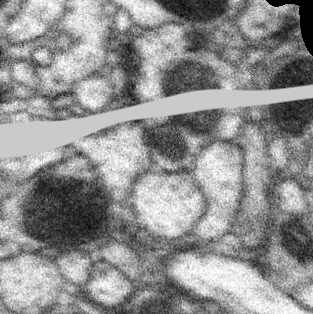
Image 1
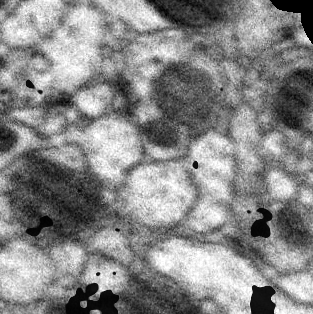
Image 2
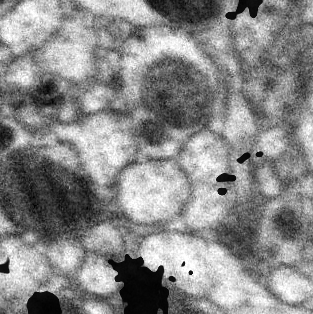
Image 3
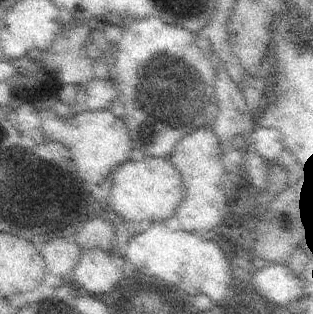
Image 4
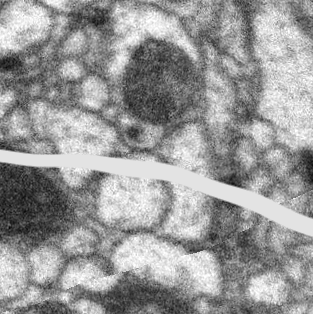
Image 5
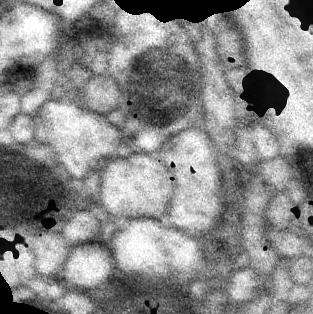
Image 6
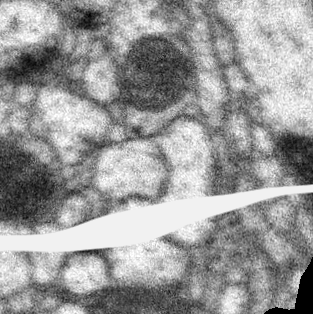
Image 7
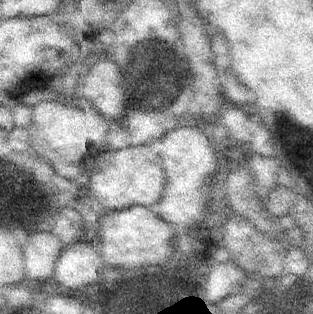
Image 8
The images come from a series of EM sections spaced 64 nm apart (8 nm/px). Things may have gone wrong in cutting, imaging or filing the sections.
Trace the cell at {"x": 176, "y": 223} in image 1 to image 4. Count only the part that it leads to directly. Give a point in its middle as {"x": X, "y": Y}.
{"x": 150, "y": 190}

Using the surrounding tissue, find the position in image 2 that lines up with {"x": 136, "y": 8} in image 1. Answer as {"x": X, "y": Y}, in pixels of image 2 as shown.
{"x": 138, "y": 17}

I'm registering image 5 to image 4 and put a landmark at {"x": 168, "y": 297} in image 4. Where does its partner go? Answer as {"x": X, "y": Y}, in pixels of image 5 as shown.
{"x": 173, "y": 305}

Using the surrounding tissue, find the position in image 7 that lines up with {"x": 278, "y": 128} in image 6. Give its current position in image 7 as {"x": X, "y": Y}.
{"x": 278, "y": 125}

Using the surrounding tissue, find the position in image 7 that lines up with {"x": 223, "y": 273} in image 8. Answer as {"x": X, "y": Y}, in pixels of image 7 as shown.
{"x": 225, "y": 294}

